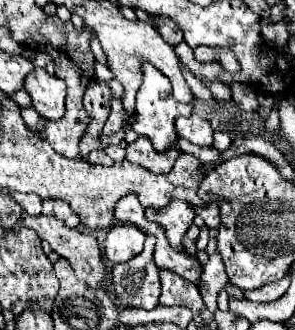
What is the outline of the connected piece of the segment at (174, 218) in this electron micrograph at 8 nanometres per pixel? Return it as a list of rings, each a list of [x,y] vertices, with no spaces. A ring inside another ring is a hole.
[[[175,199],[175,201],[171,201],[171,203],[169,203],[167,207],[163,207],[163,209],[147,207],[147,209],[145,209],[145,217],[147,217],[149,221],[159,223],[159,225],[165,229],[167,239],[169,239],[169,243],[171,243],[173,247],[183,249],[183,247],[181,247],[181,239],[183,239],[183,235],[187,233],[189,225],[193,223],[195,213],[193,213],[193,205],[191,205],[191,203]]]

